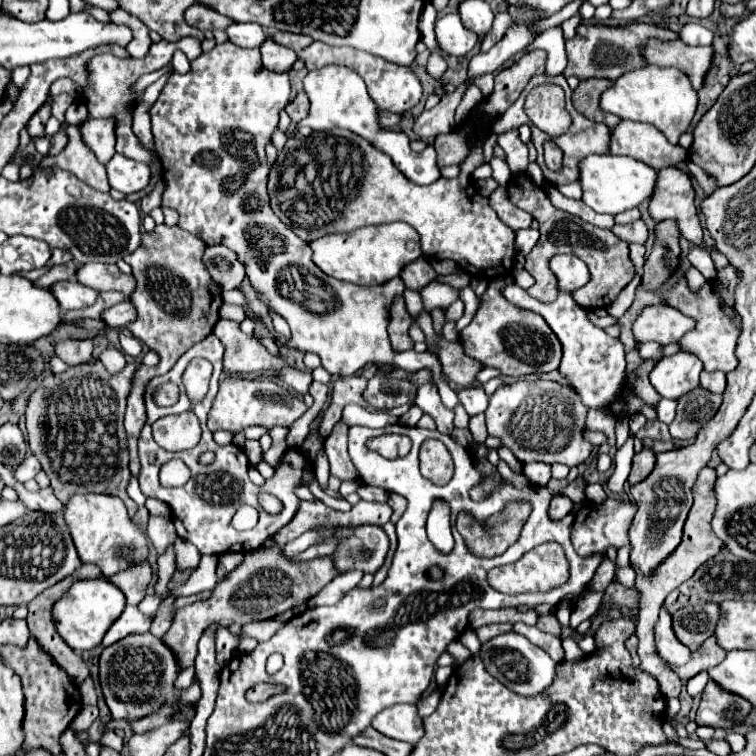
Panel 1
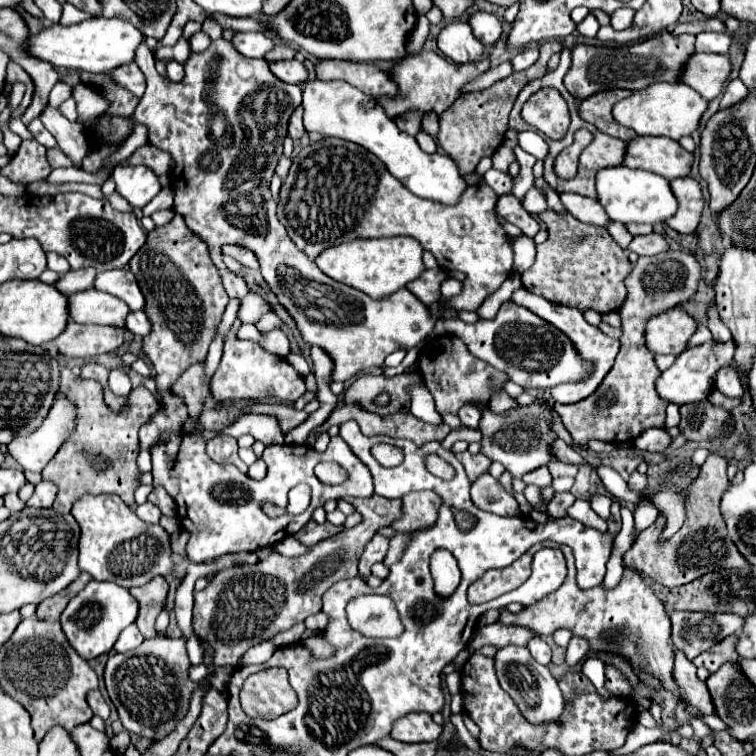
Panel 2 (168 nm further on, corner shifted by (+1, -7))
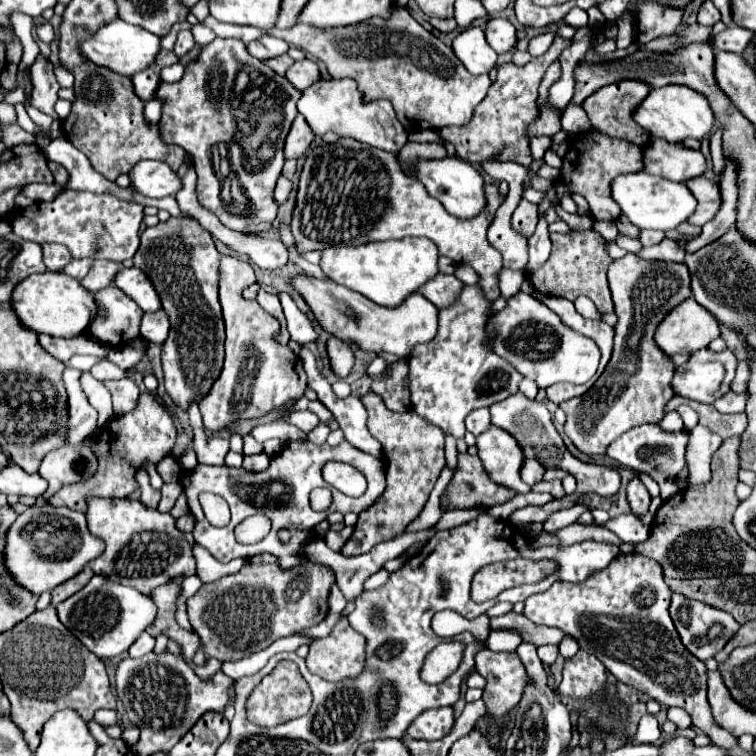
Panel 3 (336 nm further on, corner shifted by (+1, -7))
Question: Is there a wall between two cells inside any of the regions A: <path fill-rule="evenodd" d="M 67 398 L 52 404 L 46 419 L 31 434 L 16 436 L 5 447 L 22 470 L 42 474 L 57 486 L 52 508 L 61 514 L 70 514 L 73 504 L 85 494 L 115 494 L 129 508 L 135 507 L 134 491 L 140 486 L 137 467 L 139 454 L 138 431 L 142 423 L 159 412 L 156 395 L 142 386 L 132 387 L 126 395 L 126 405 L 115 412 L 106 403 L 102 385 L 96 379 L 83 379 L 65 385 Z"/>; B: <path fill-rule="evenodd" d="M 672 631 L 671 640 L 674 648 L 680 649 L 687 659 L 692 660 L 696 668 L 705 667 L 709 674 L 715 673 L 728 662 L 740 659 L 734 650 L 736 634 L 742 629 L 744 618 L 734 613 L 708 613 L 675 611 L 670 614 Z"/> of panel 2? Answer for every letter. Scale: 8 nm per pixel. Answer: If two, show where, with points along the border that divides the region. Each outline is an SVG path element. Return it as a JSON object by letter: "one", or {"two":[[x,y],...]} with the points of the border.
{"A":{"two":[[67,397],[75,410],[73,429],[42,469],[42,473]]},"B":{"two":[[735,634],[728,635],[719,642],[712,644],[692,660]]}}

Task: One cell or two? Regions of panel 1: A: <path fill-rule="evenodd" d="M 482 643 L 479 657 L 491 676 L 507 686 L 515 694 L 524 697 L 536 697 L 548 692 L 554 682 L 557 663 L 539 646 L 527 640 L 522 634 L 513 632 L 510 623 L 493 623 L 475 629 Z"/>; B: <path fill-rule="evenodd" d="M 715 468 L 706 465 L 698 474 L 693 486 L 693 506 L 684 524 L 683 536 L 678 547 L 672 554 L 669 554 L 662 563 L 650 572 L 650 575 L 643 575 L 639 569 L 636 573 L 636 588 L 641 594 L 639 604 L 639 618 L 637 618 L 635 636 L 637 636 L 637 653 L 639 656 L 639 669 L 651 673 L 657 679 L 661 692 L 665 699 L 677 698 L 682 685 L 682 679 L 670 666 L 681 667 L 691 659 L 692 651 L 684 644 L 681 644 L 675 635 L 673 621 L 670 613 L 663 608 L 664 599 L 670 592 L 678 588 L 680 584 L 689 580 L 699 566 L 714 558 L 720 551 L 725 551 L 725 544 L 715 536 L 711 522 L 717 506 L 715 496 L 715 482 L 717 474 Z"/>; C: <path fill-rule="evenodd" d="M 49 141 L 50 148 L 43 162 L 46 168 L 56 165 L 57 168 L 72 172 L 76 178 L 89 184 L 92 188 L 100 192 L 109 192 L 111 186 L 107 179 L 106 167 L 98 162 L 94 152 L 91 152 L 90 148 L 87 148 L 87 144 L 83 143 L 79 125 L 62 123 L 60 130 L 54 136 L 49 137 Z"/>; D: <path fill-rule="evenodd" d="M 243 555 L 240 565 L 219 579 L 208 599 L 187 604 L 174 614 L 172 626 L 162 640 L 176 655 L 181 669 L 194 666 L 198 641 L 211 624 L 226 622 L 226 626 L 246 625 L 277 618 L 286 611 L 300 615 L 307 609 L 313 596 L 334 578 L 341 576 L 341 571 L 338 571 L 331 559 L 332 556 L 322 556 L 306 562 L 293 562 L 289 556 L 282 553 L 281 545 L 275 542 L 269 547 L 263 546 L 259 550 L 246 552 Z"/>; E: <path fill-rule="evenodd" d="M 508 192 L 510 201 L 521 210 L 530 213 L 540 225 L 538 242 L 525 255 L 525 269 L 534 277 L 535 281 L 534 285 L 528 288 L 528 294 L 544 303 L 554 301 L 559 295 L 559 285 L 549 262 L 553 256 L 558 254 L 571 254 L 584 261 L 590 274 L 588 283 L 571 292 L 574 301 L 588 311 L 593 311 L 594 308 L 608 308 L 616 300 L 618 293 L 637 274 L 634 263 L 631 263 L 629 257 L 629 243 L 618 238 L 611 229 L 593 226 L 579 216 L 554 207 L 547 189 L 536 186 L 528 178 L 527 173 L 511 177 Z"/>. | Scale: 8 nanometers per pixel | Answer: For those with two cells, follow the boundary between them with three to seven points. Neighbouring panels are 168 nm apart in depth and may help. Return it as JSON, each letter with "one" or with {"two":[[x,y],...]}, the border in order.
{"A":{"two":[[512,631],[502,632],[482,644]]},"B":{"two":[[662,607],[659,610],[658,619],[654,625],[654,644],[658,656],[669,666]]},"C":{"two":[[67,124],[64,127],[67,138],[65,146],[55,155],[47,157]]},"D":"one","E":"one"}

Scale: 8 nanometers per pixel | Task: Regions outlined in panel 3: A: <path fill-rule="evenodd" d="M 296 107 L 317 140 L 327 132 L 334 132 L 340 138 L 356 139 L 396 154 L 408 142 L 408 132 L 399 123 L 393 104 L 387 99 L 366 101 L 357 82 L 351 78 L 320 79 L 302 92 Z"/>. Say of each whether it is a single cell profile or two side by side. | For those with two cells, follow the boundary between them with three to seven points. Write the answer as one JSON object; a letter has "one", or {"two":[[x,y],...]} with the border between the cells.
{"A":"one"}

